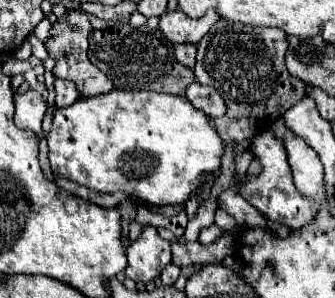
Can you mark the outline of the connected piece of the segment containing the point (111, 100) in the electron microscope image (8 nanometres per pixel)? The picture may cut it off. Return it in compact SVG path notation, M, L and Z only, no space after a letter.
M109 91L89 99L77 99L73 105L57 109L53 127L47 137L51 171L79 185L93 187L99 193L123 191L139 197L149 205L179 205L199 187L201 173L209 175L219 169L223 141L209 125L209 119L195 109L185 97L155 91Z

